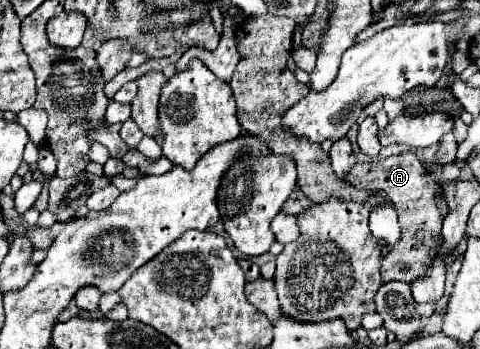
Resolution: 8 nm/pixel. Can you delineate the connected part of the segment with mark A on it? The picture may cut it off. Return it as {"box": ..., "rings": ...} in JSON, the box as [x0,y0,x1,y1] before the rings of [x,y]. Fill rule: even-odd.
{"box":[345,151,445,283],"rings":[[[411,151],[393,155],[381,161],[373,161],[373,163],[355,163],[351,171],[345,175],[345,181],[357,189],[385,193],[393,201],[393,207],[399,215],[401,239],[381,261],[381,277],[385,281],[395,279],[395,281],[413,283],[433,265],[437,253],[441,251],[443,213],[439,207],[439,195],[445,199],[445,193],[441,191],[443,187],[439,181],[429,181],[427,177],[429,173],[425,165]]]}

